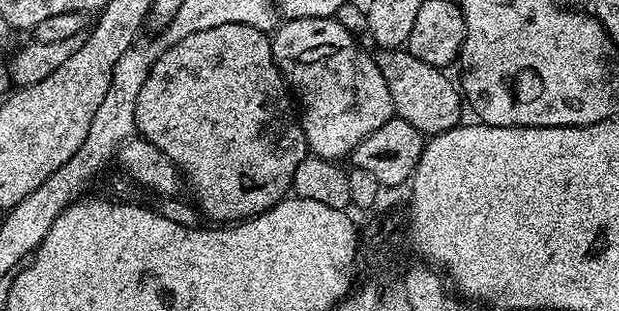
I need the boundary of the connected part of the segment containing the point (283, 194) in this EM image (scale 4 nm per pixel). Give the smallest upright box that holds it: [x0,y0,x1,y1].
[135,24,309,224]

